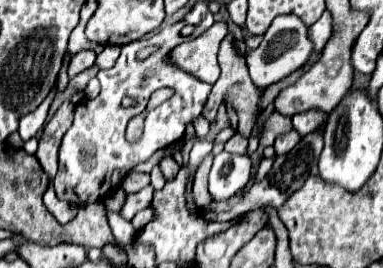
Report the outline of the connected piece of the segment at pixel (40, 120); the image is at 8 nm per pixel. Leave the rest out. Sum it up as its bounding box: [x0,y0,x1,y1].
[19,81,58,142]

